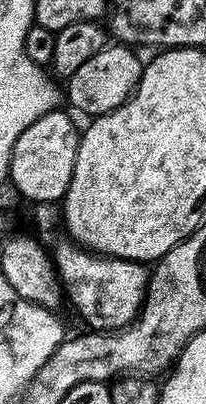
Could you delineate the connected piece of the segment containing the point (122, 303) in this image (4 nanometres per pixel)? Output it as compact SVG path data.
M65 238L57 249L52 249L51 255L68 303L69 300L73 303L74 310L90 324L90 329L112 332L128 328L136 320L145 302L151 273L144 263L102 256L82 248L69 238Z

